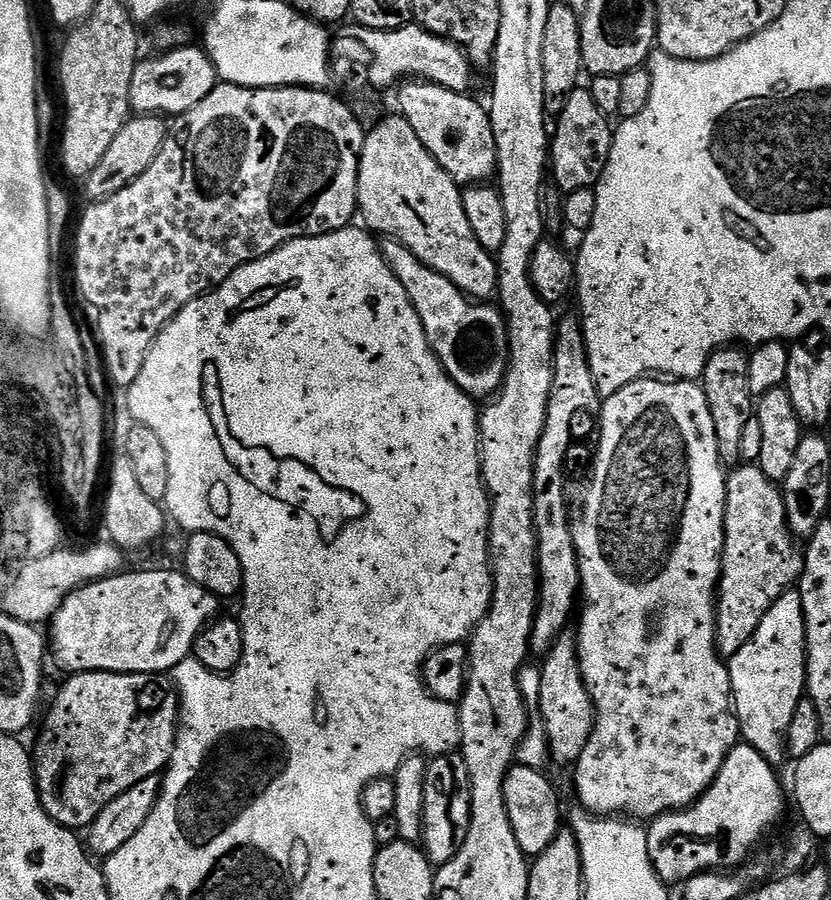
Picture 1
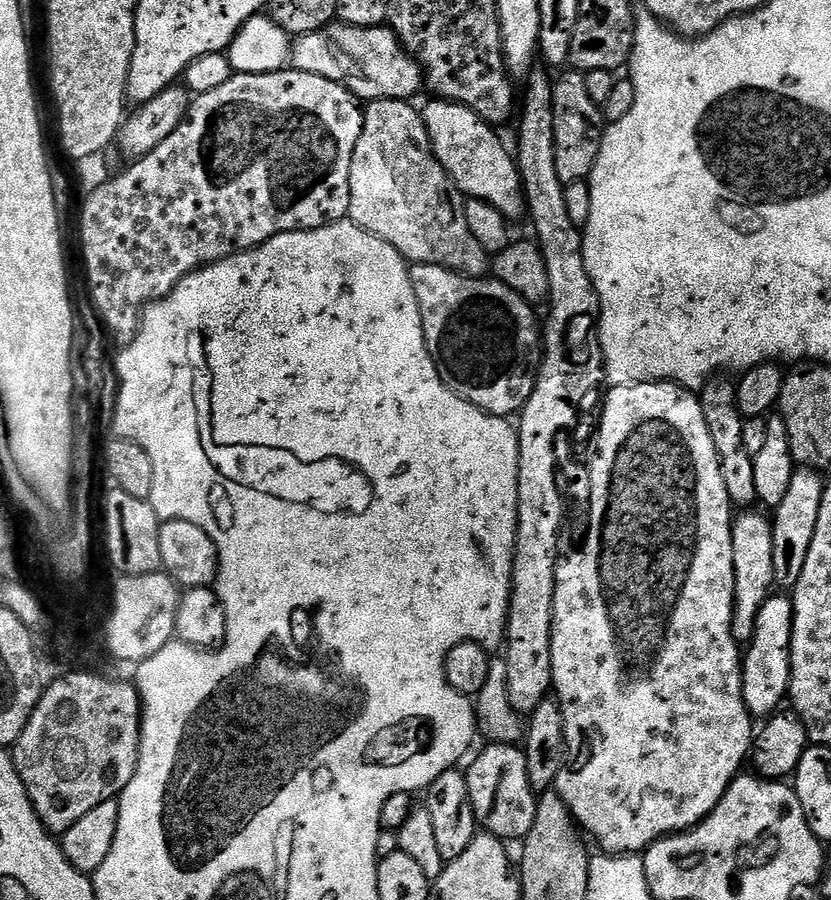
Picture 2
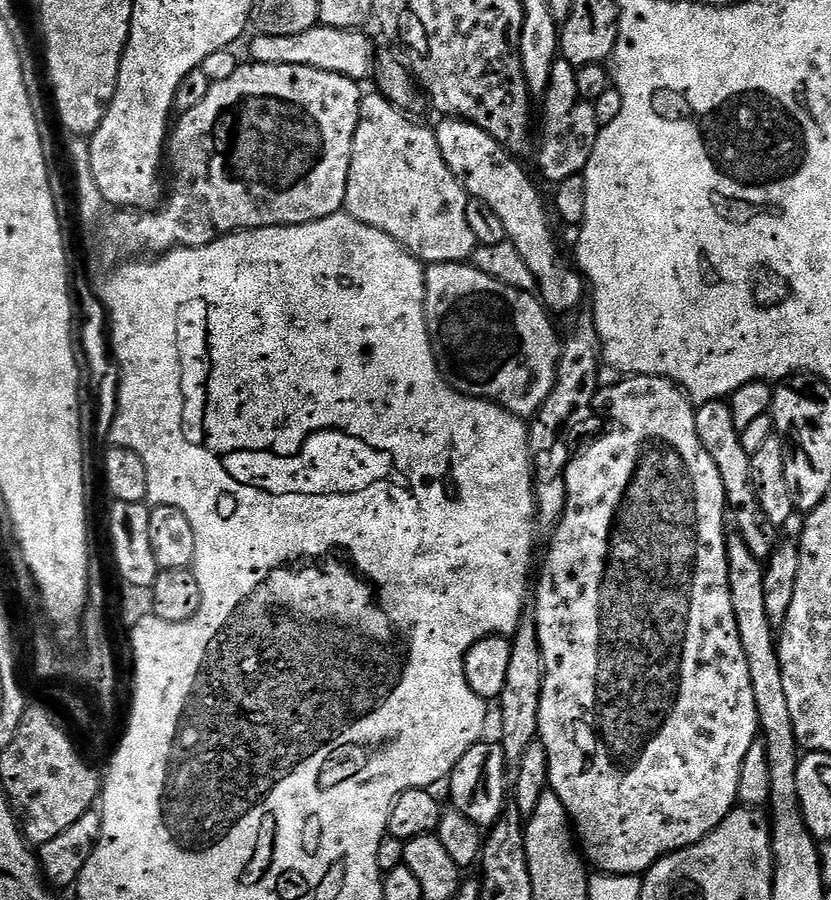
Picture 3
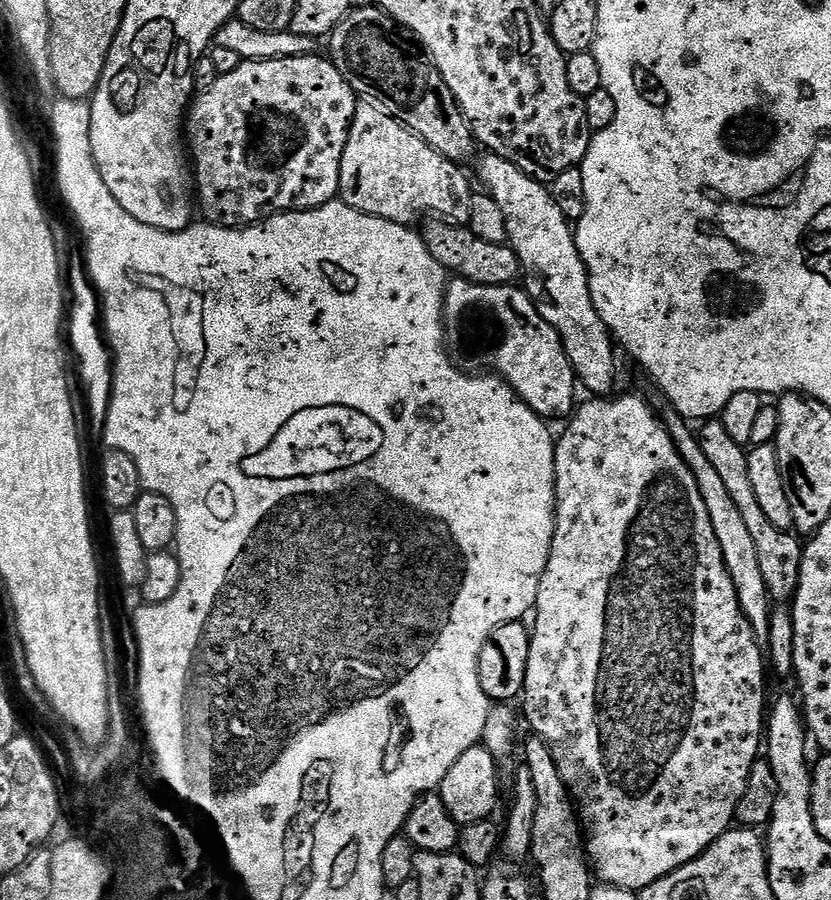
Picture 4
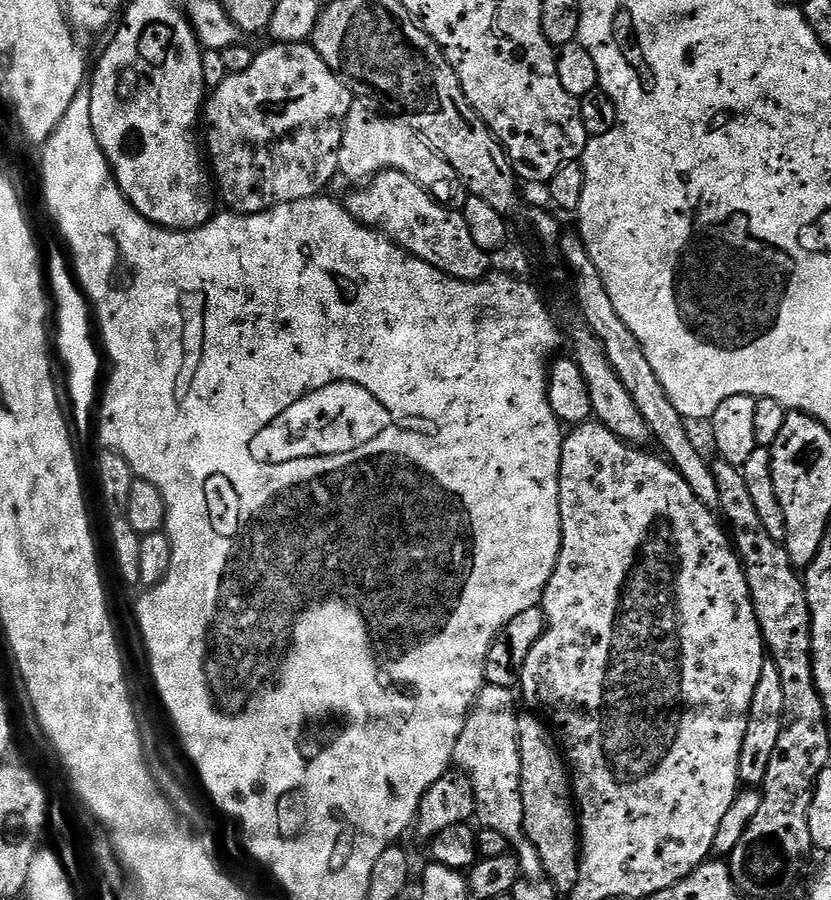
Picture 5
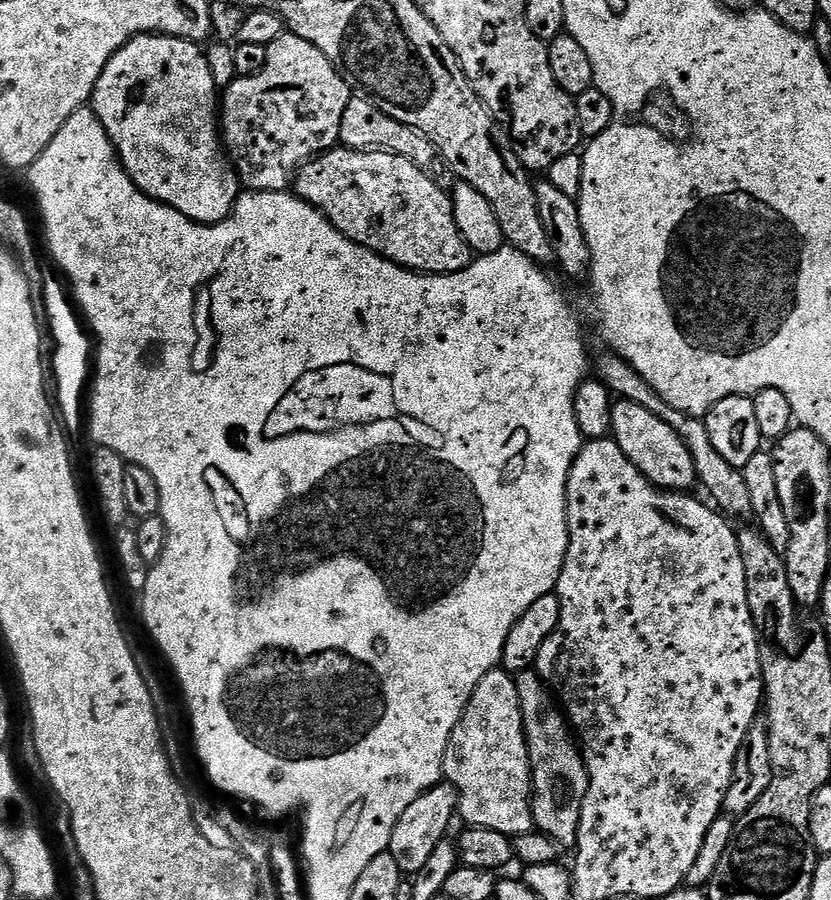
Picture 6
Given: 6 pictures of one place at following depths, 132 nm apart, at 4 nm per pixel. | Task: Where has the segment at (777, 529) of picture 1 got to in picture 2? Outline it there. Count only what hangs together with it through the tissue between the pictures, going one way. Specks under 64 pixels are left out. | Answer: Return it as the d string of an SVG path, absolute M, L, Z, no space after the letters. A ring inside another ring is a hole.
M744 510L735 517L732 526L732 545L734 546L734 570L736 571L736 602L732 613L732 634L737 641L751 641L756 629L758 610L767 602L774 588L774 542L772 541L772 521L763 511Z

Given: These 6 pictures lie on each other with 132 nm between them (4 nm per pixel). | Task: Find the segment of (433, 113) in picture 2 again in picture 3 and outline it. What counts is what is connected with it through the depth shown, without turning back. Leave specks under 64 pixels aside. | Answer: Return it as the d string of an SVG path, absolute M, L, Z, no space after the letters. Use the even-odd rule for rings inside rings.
M444 118L441 121L440 125L435 125L434 131L438 150L442 150L446 166L450 166L471 199L486 202L486 206L491 206L494 214L502 218L502 226L506 226L508 235L507 243L515 246L518 254L522 254L522 262L530 266L530 274L536 276L538 296L544 307L553 313L564 312L563 314L579 309L580 299L584 296L584 284L579 276L581 273L571 263L568 265L564 261L560 244L556 241L556 232L552 229L553 217L550 215L549 205L548 208L544 205L539 190L532 185L531 178L516 161L519 159L497 140L490 138L486 130L467 120Z

